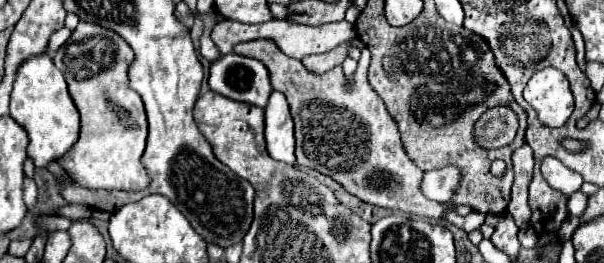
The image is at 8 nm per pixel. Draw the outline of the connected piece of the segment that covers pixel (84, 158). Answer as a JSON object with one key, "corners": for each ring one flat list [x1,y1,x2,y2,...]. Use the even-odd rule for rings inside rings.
{"corners":[[79,22,79,26,73,30,71,38,57,50,53,64,63,72,65,82,69,86,69,94,73,98,73,102,77,102,77,110,81,114,81,134,79,140,73,144,73,148,61,156,57,162,61,164,61,168,67,172,69,180,87,188,87,190,143,190,149,182,147,172,141,166,141,156,145,150,145,140,147,140,147,114,141,102,141,96,129,88,127,84,127,66,133,58,133,50,127,46,127,42,123,42,123,38,119,38,119,34,115,34,113,30,107,30,99,24,91,24,91,22],[91,58,107,58,105,66,103,60,95,62,95,66,89,64]]}

